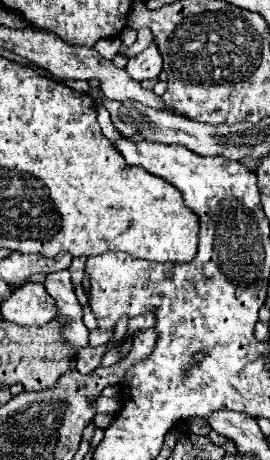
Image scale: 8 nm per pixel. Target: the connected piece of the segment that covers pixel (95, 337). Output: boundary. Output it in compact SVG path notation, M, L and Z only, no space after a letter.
M95 328L89 334L89 344L91 346L101 346L101 344L107 344L111 338L113 338L113 330L111 332L99 332L99 328Z

